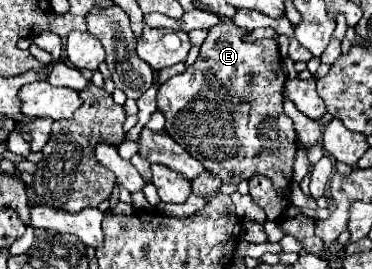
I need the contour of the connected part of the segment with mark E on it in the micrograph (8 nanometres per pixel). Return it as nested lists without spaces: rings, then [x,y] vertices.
[[[222,18],[222,22],[214,28],[210,28],[208,32],[208,38],[204,40],[202,48],[200,48],[200,56],[198,60],[188,66],[188,70],[180,76],[172,76],[168,82],[160,84],[158,88],[158,110],[164,114],[166,118],[166,124],[164,124],[164,132],[168,136],[172,136],[192,158],[196,158],[208,172],[212,174],[218,174],[222,178],[224,184],[240,184],[242,180],[250,180],[252,176],[256,174],[262,174],[266,178],[270,178],[274,182],[274,186],[278,188],[278,192],[282,194],[282,204],[284,206],[290,206],[290,200],[286,196],[288,192],[288,186],[292,182],[292,164],[294,164],[294,156],[296,156],[296,146],[298,146],[298,138],[296,138],[296,132],[294,132],[294,124],[292,120],[284,114],[284,98],[282,98],[282,88],[284,88],[284,82],[286,82],[286,74],[282,70],[282,58],[280,58],[280,52],[278,52],[278,42],[276,40],[254,40],[254,42],[246,42],[244,36],[248,32],[244,28],[238,28],[230,18]]]

